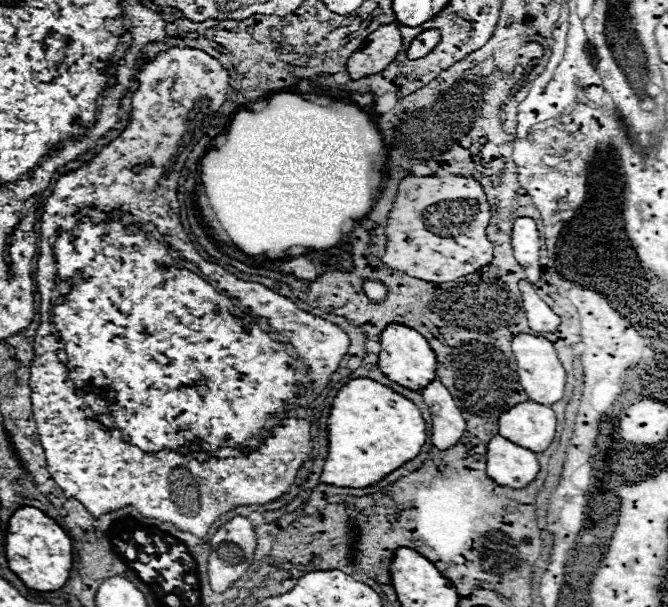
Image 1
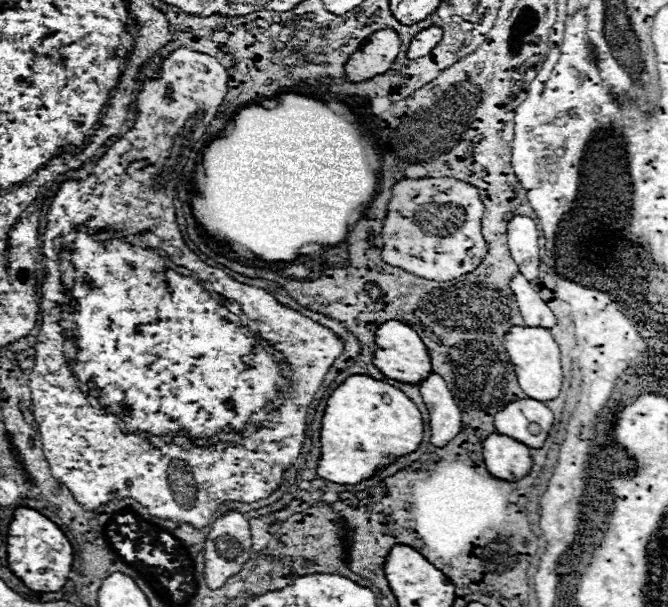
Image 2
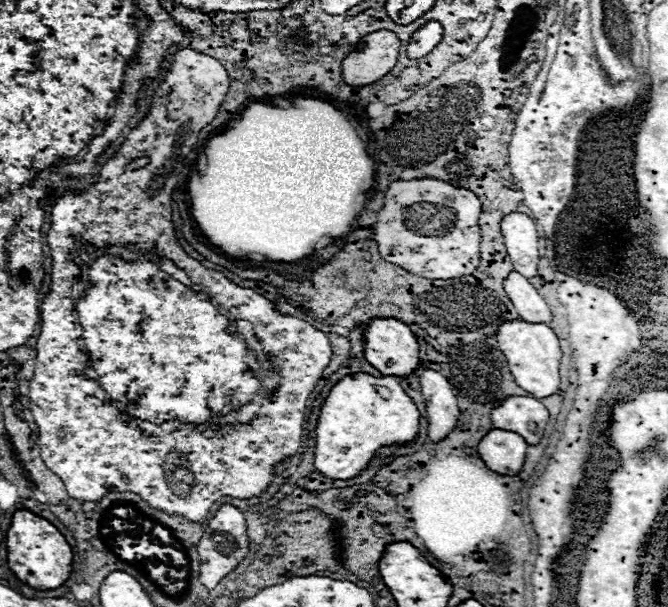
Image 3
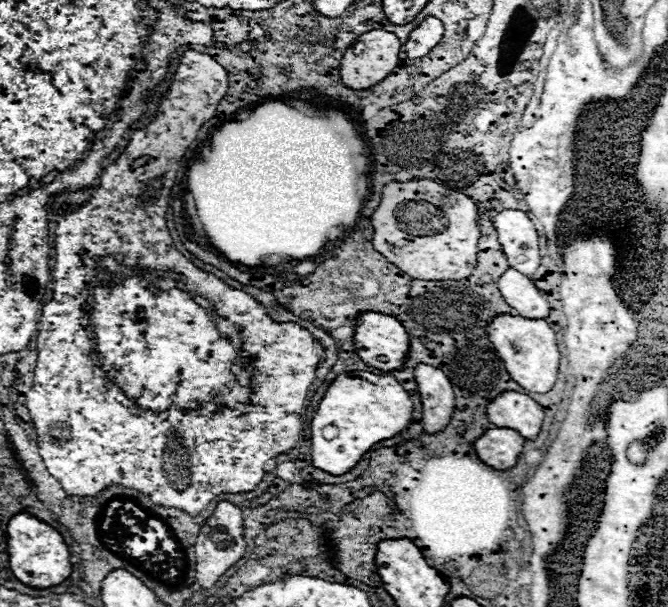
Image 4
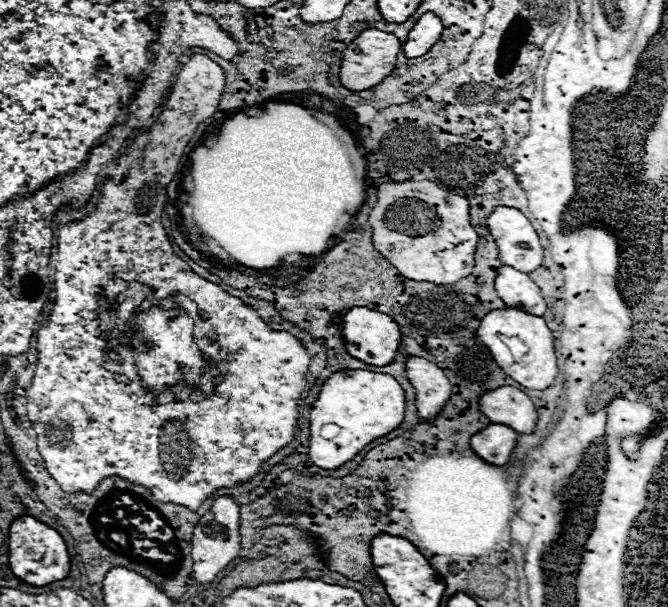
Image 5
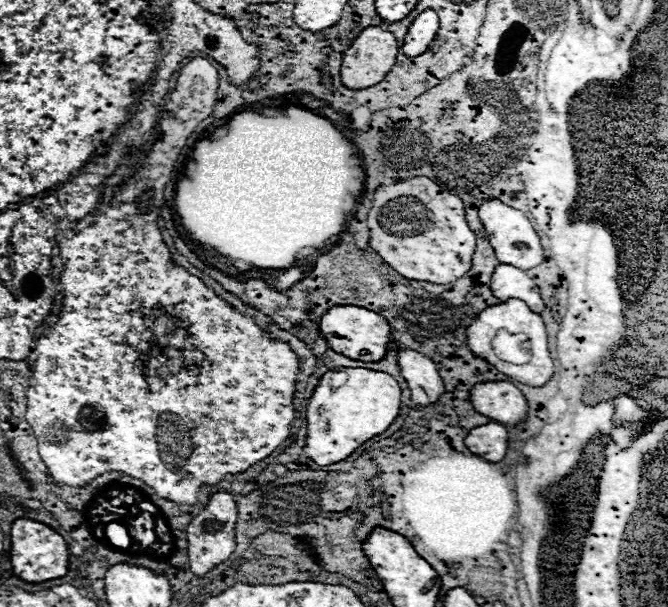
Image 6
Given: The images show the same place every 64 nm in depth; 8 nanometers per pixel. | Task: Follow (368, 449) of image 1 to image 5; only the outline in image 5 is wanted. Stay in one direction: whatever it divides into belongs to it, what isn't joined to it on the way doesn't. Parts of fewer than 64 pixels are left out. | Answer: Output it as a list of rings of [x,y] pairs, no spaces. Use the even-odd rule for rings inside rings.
[[[342,370],[334,372],[324,384],[310,408],[310,440],[308,456],[312,464],[328,470],[338,468],[352,460],[366,444],[386,436],[404,418],[404,390],[390,374],[378,374],[370,370]],[[324,424],[336,424],[338,434],[334,438],[324,438]]]

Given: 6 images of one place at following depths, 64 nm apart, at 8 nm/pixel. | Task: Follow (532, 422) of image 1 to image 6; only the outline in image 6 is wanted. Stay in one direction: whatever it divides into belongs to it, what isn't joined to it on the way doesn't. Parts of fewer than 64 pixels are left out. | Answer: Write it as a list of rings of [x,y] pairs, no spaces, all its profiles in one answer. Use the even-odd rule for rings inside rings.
[[[482,382],[472,386],[470,404],[476,412],[500,424],[518,424],[528,410],[524,394],[510,382]]]

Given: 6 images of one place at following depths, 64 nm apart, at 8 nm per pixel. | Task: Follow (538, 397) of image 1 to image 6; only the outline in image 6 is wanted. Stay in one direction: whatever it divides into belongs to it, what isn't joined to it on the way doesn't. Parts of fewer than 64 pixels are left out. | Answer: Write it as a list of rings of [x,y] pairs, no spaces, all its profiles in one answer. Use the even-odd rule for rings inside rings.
[[[510,298],[508,302],[500,302],[496,306],[488,306],[484,308],[474,320],[472,324],[468,326],[466,330],[466,338],[468,338],[468,348],[484,358],[486,362],[490,362],[492,366],[496,366],[496,370],[500,370],[502,374],[522,382],[522,384],[528,384],[528,386],[544,386],[552,374],[554,374],[554,366],[552,366],[552,358],[550,358],[550,352],[548,352],[548,338],[546,338],[546,326],[540,318],[540,314],[532,312],[522,300],[516,300],[516,298]],[[500,332],[508,332],[508,334],[518,334],[518,350],[522,354],[528,356],[528,360],[524,364],[512,364],[512,362],[506,362],[502,358],[496,356],[494,348],[492,348],[492,342],[498,338]]]

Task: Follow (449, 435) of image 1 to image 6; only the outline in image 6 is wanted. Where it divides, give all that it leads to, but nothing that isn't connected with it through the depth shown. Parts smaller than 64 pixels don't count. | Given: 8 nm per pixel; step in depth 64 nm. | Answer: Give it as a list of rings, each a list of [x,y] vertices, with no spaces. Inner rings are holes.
[[[398,348],[396,360],[412,392],[412,400],[416,404],[426,406],[440,398],[440,394],[444,392],[444,384],[442,384],[442,378],[438,376],[434,362],[428,356],[408,348]]]

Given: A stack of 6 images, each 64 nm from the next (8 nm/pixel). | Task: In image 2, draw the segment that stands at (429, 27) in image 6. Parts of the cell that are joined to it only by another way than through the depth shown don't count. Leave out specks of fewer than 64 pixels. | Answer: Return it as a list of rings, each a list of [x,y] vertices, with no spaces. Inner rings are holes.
[[[430,26],[424,28],[422,32],[418,32],[410,46],[408,46],[408,58],[422,58],[424,54],[430,54],[432,48],[442,40],[442,30],[438,26]]]

